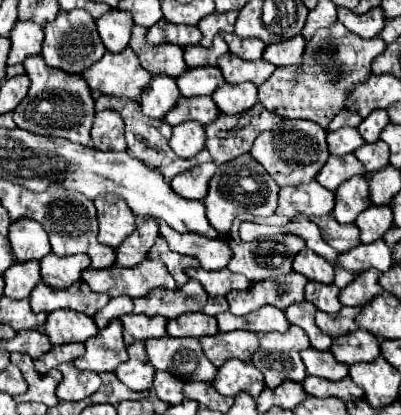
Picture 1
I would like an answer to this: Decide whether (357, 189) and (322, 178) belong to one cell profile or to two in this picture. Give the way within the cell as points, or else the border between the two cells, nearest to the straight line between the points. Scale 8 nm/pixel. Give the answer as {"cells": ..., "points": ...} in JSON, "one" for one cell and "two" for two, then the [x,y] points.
{"cells":"two","points":[[335,192],[338,189],[338,186],[342,185],[342,182],[347,182],[348,180],[350,180],[350,178],[355,178],[356,176],[364,177]]}

